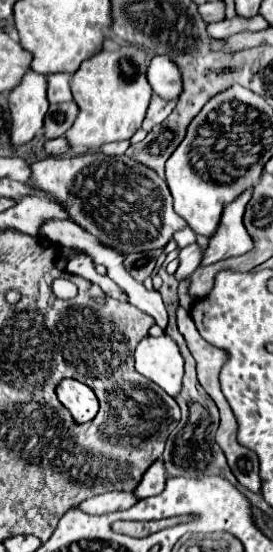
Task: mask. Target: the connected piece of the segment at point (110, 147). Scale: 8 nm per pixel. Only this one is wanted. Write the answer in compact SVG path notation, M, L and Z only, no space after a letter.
M123 140L123 142L111 142L111 144L103 144L99 150L103 154L109 154L109 156L119 156L119 154L125 154L125 150L129 148L129 140Z

